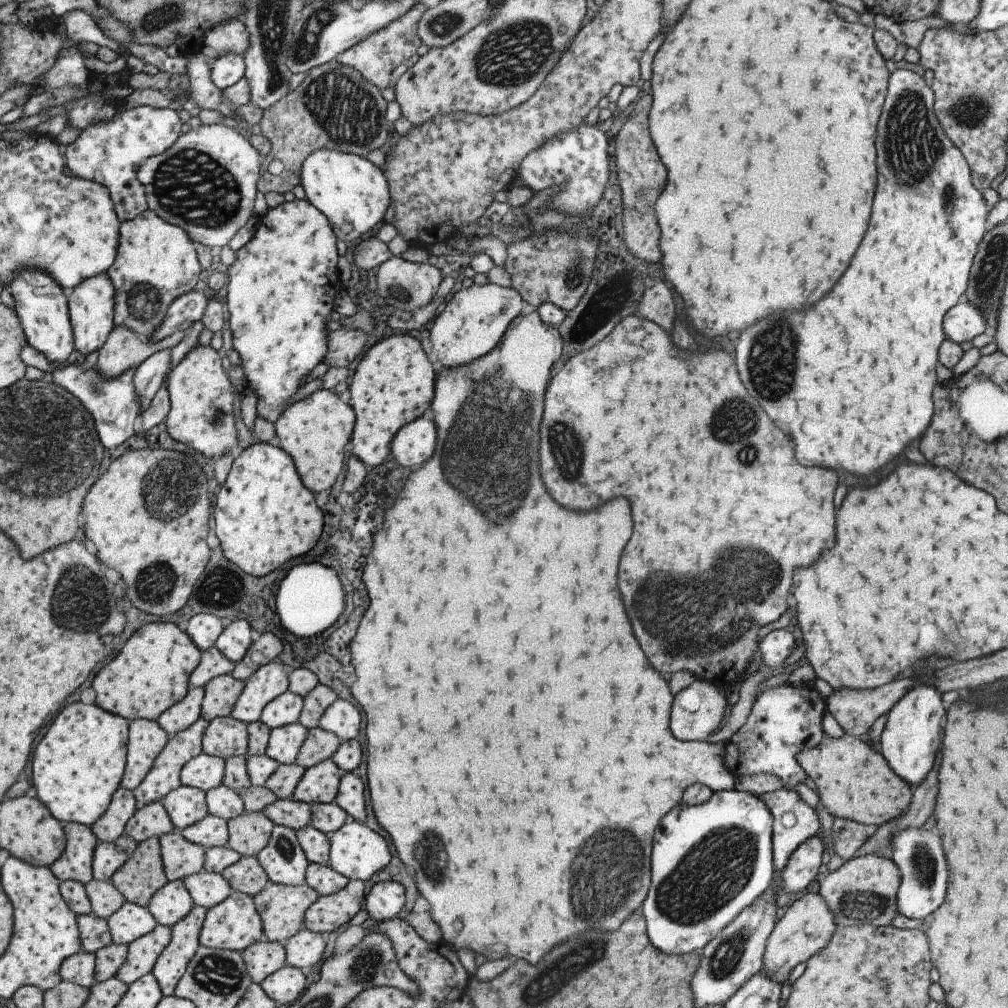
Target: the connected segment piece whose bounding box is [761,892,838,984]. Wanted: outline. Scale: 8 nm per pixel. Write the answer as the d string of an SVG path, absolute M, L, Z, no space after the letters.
M808 892L793 902L783 916L776 920L765 945L761 969L783 984L790 970L821 950L830 941L837 927L825 899L818 892Z

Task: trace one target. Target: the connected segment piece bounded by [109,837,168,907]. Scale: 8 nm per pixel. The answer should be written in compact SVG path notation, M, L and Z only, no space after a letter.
M158 837L136 843L131 856L109 879L125 901L147 907L153 893L168 881L163 872Z

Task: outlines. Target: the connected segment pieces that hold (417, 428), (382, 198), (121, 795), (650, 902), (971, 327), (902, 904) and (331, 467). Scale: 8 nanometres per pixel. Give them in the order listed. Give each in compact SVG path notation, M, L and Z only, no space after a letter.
M429 415L405 423L391 439L388 463L405 468L423 464L431 456L435 438L436 428Z
M321 147L310 152L298 172L298 183L309 201L330 222L332 233L345 243L355 243L381 219L390 204L381 169L359 155Z
M117 787L105 812L89 827L98 842L109 842L123 834L125 823L136 811L132 791Z
M737 789L712 791L705 802L677 804L663 816L653 834L650 885L641 904L649 942L665 954L699 952L715 935L749 906L773 882L772 814L750 792Z
M967 302L952 306L942 318L941 326L944 338L955 344L969 342L987 327L980 311Z
M921 827L908 828L898 832L890 844L891 851L888 858L891 859L899 868L901 882L896 892L896 907L901 915L910 919L925 918L931 914L945 896L945 860L939 844L937 832L923 832Z
M317 389L281 411L274 420L273 428L279 440L278 447L290 456L303 486L313 493L330 488L341 472L341 448L350 440L353 425L354 412L346 397L337 396L327 389Z

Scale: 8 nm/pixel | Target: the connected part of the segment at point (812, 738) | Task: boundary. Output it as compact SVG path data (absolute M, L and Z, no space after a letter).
M814 681L802 688L794 688L783 683L776 688L765 689L760 696L754 698L745 724L730 736L724 749L724 763L733 776L759 773L774 774L783 781L783 788L787 790L794 790L793 787L797 782L804 782L806 774L799 766L796 756L801 751L818 745L826 736L821 729L821 717L826 712L826 704L823 704L825 698L815 690Z

